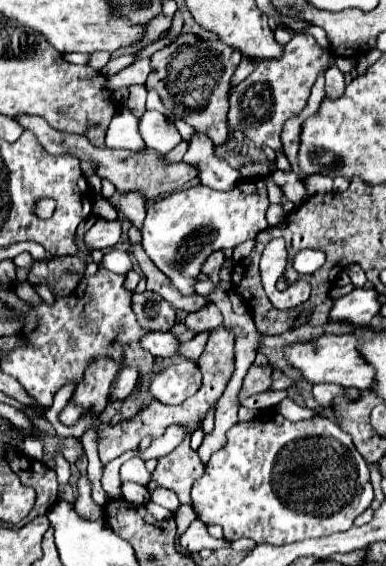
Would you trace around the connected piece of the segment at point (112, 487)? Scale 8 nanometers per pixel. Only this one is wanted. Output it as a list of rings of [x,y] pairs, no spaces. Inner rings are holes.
[[[135,450],[135,452],[125,452],[125,454],[121,454],[119,458],[111,460],[111,462],[109,462],[109,464],[105,464],[105,468],[103,468],[103,478],[101,478],[101,484],[103,484],[103,490],[107,492],[107,496],[109,496],[111,500],[121,496],[119,468],[121,468],[121,464],[123,464],[125,460],[129,460],[133,454],[137,454],[137,450]]]

